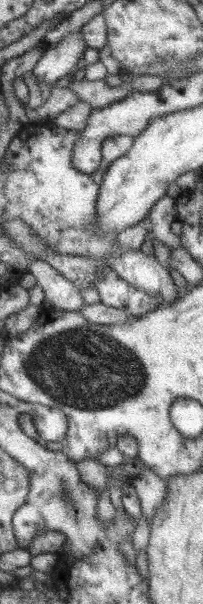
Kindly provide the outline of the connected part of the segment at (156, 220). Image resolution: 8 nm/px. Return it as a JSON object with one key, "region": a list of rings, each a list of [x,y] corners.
{"region":[[[166,195],[154,207],[153,213],[150,214],[150,221],[152,221],[152,232],[154,237],[162,241],[170,248],[182,247],[184,240],[182,236],[177,235],[172,231],[172,223],[178,220],[178,198],[169,197]]]}

